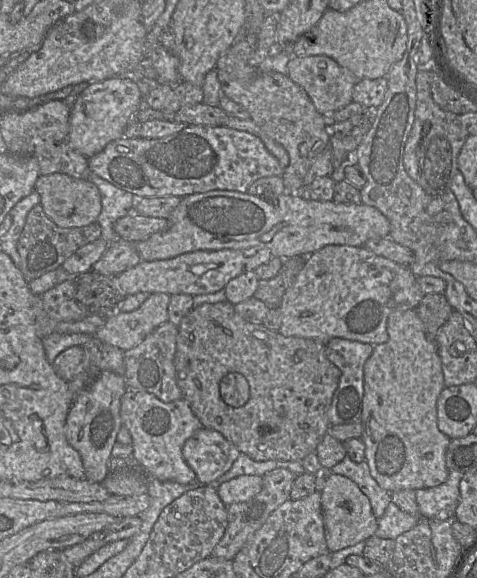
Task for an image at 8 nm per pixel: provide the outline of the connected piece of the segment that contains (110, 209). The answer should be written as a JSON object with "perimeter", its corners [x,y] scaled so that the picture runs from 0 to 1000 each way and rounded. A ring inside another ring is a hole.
{"perimeter":[[[189,299],[187,308],[208,327],[212,336],[212,367],[205,374],[203,384],[212,394],[212,410],[222,415],[226,420],[239,419],[249,410],[239,400],[239,386],[249,377],[266,374],[279,363],[279,355],[287,343],[306,343],[306,341],[285,341],[277,334],[256,329],[241,320],[229,317],[210,304]]]}

